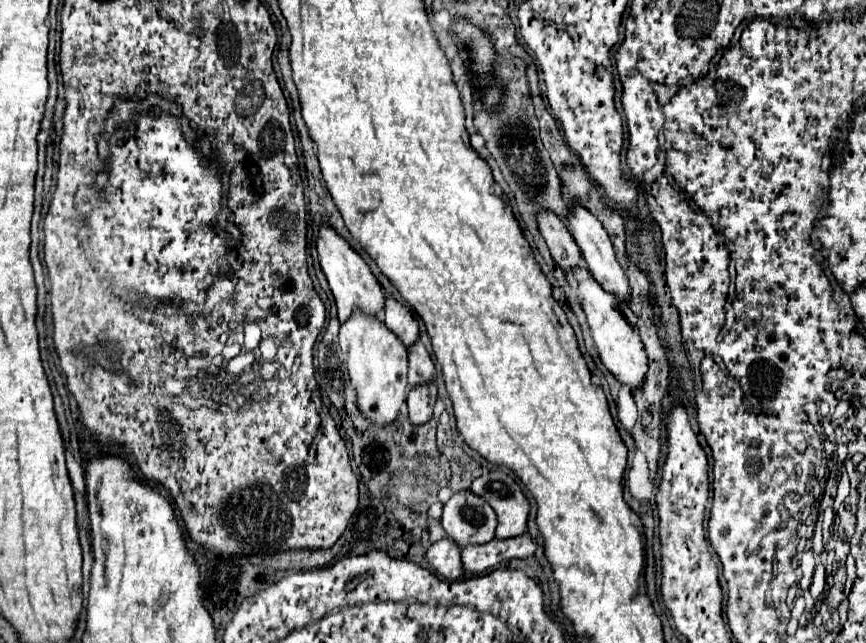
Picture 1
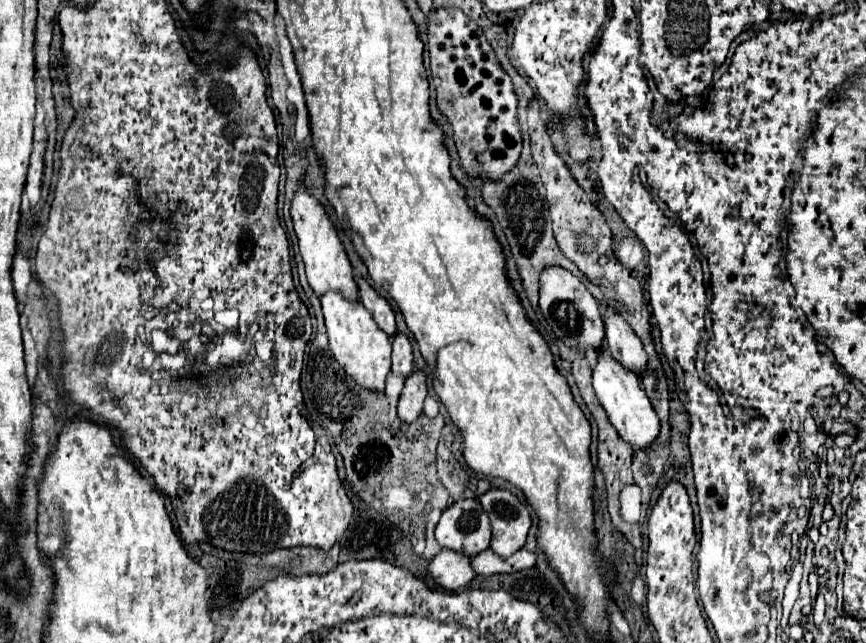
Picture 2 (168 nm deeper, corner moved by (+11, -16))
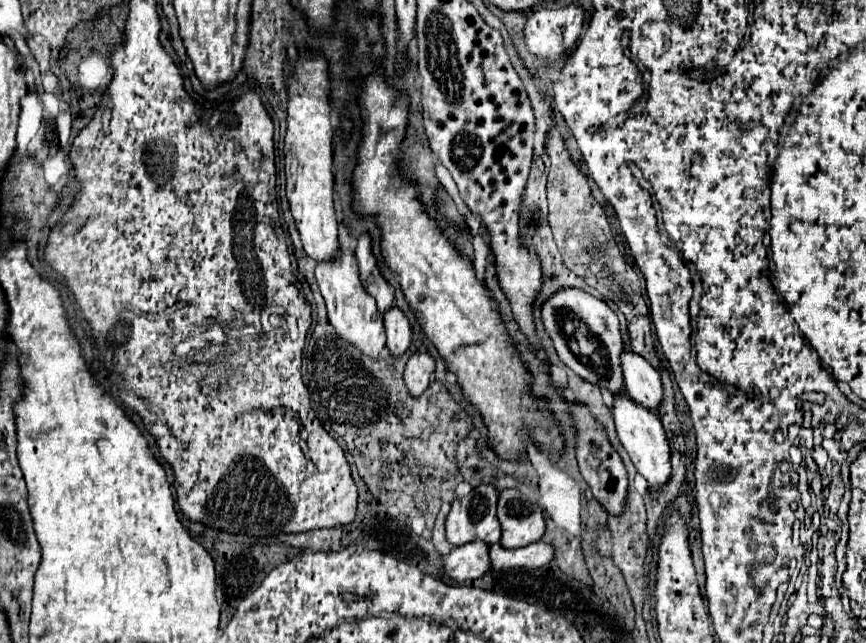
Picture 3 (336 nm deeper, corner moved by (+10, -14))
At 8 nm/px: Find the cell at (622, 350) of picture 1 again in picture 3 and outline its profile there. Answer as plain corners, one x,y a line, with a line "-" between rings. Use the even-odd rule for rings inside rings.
627,394
615,396
613,416
615,416
619,440
627,450
627,454
631,456
631,462
635,464
637,472
647,480
649,490
661,490
671,476
671,450
659,416
651,410
643,410
641,406
635,406
635,402
631,402

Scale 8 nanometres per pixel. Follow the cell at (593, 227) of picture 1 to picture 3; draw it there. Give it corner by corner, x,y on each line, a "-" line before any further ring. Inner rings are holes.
629,348
623,350
623,374
625,390
631,400
647,410
657,412
663,402
663,388
659,372

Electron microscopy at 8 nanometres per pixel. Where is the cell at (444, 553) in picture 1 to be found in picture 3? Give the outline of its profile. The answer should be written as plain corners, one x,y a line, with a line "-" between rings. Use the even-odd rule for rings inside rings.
475,540
457,546
449,556
443,558
443,564
445,564
445,572
459,584
481,578
491,570
489,544

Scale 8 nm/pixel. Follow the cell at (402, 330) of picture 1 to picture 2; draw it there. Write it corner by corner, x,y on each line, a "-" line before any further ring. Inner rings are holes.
360,280
358,282
358,288
360,288
360,302
364,304
364,308
372,314
374,322
378,324
380,330
384,330
390,338
394,338
396,334
396,324
394,324
394,312
392,312
392,306
376,294
376,290
366,282
366,280

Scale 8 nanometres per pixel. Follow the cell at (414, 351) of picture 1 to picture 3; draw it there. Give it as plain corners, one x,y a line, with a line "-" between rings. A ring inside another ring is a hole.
393,304
385,318
385,332
387,332
387,348
393,356
403,356
411,344
411,324
407,316

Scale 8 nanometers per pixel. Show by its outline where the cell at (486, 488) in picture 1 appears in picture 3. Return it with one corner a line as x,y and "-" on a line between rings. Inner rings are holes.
515,488
501,494
497,516
503,528
501,544
505,548
523,548
541,540
545,534
543,510
537,502
531,504
531,500

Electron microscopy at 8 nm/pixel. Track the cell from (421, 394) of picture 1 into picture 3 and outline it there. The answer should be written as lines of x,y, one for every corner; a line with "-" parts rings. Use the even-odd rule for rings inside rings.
413,352
405,366
405,384
411,396
421,396
435,372
435,360
427,352

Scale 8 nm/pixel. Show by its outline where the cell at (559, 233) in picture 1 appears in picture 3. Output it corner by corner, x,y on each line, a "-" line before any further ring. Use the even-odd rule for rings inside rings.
575,288
559,290
559,294
543,304
541,316
545,330
567,368
571,368
583,380
599,386
601,390
609,390
611,394
621,394
625,390
621,370
621,352
625,344
619,332
617,314
603,300

